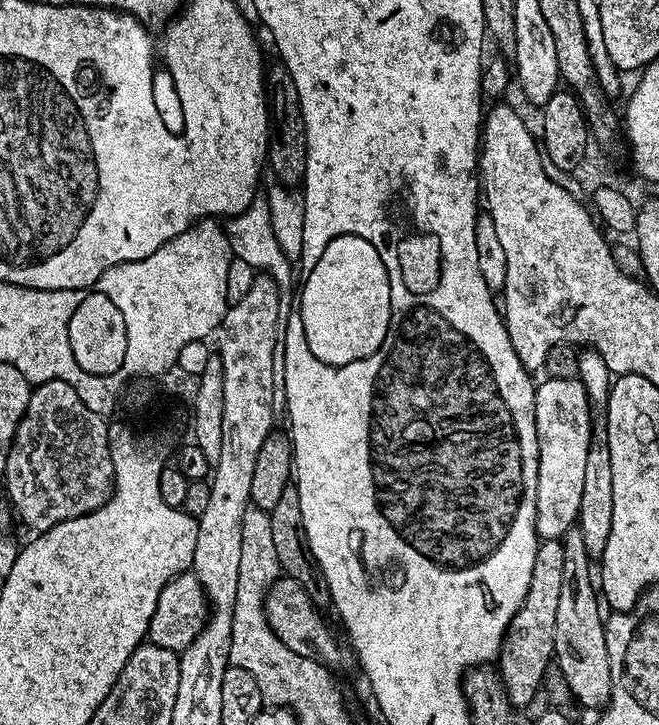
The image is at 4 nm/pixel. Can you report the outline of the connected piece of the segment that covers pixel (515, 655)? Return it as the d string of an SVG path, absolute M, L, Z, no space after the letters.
M541 540L534 554L534 570L530 573L530 588L518 614L510 622L498 657L500 683L508 691L512 703L528 704L542 692L542 685L554 664L554 634L557 629L557 603L561 592L563 546L558 540Z

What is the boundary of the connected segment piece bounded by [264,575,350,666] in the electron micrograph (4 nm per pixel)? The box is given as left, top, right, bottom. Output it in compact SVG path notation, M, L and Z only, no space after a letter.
M281 575L280 579L273 582L264 599L264 609L274 634L278 634L278 638L282 638L282 642L286 642L286 646L290 646L294 654L302 654L302 658L319 660L325 666L344 664L350 660L349 649L342 640L340 645L339 638L332 633L332 628L324 617L325 613L316 607L308 591L294 578Z

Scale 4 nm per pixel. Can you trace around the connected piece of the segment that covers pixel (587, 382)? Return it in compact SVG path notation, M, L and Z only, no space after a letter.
M584 350L578 358L578 379L585 387L592 412L592 441L587 451L586 475L582 485L582 506L576 519L586 544L586 554L599 558L606 550L606 538L610 538L610 525L614 522L614 474L610 467L608 445L608 395L612 389L613 373L608 371L602 354L595 350Z

